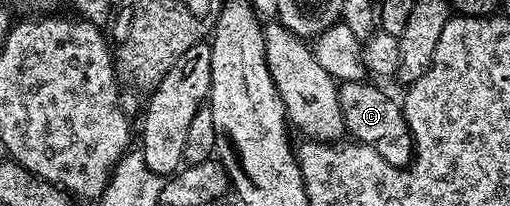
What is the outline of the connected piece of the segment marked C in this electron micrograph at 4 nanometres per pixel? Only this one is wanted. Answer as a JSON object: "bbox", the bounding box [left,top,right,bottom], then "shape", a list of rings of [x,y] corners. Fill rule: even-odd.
{"bbox":[339,81,413,167],"shape":[[[374,81],[344,82],[339,87],[341,116],[346,133],[354,141],[371,146],[389,164],[406,167],[413,157],[411,129],[403,115],[403,107],[395,102]]]}

